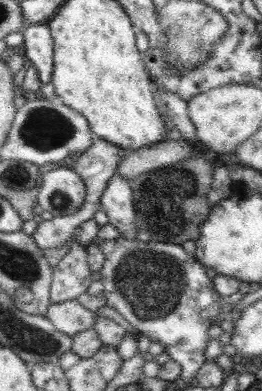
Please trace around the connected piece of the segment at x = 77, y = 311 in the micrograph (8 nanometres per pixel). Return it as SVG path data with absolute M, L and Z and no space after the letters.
M78 301L51 302L46 312L46 318L56 330L73 337L82 330L93 328L96 314L80 305Z

